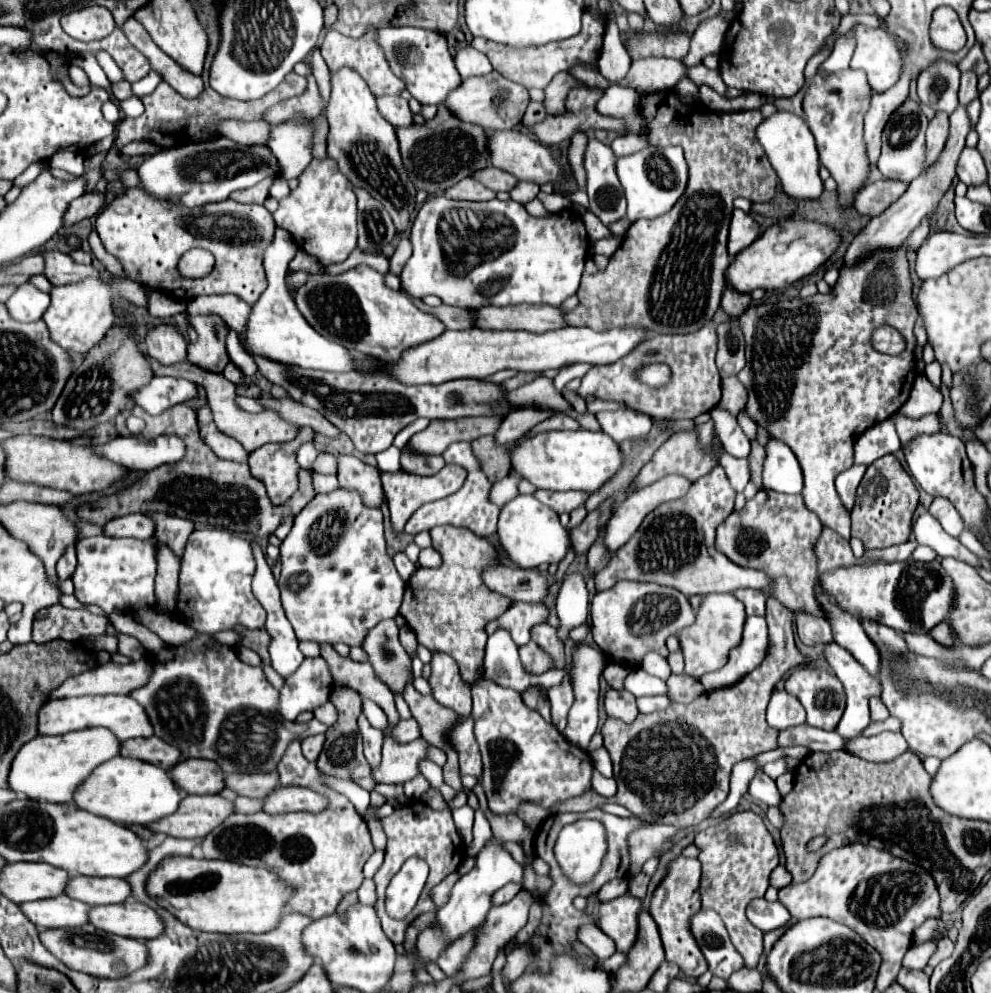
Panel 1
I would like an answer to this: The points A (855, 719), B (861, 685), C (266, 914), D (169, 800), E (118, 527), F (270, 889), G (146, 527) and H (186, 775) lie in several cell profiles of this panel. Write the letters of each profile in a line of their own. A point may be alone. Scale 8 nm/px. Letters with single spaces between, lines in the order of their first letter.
A B
C F
D
E G
H

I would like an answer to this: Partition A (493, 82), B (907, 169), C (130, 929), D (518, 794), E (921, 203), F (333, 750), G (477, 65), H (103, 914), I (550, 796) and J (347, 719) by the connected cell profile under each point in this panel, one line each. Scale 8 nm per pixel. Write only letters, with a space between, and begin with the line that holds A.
A
B
C H
D I
E
F J
G

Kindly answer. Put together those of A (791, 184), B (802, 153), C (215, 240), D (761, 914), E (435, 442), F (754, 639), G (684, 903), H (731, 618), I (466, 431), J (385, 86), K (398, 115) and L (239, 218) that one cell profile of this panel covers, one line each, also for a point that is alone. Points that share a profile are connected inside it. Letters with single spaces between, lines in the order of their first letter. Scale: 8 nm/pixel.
A B
C L
D
E I
F
G
H
J
K

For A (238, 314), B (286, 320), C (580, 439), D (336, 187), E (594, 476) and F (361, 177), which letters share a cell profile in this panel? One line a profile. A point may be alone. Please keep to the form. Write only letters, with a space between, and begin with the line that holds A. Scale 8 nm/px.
A
B
C E
D
F

